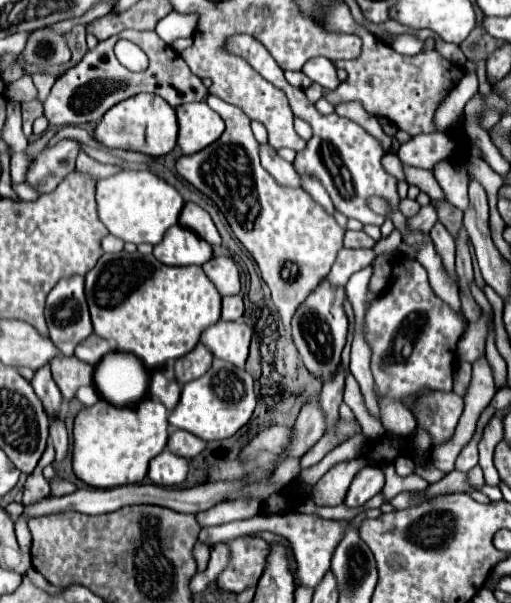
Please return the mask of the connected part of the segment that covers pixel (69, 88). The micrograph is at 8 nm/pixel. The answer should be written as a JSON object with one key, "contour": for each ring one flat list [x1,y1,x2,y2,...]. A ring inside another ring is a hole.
{"contour":[[126,29,124,33,112,35,104,41,98,41,98,45,84,55,84,59,68,69,52,87,50,95,44,101,44,115,50,121,50,125,80,125,80,123,96,123,100,117,114,107,116,103,134,97,138,93,156,93,164,101,168,101,172,107,204,101,208,95,208,89,202,85,202,81,190,73,188,65,182,61,182,57,166,45,154,31,132,31],[118,39,128,39,144,49,148,55,148,69,140,73,128,71,114,55,114,43]]}

